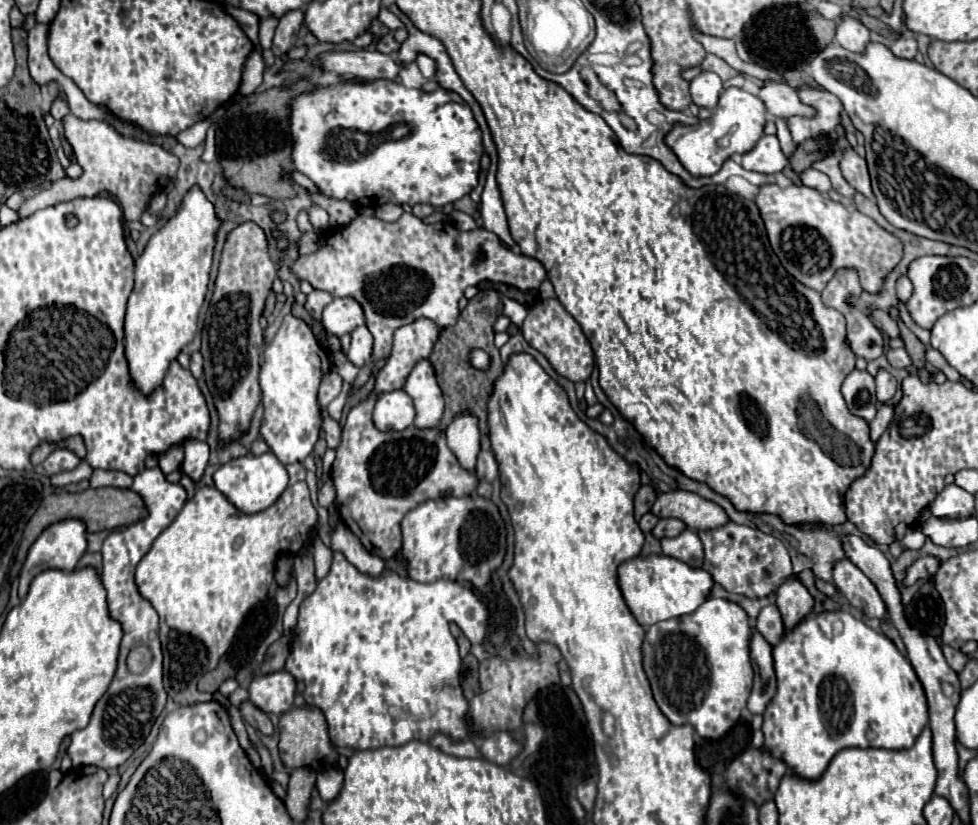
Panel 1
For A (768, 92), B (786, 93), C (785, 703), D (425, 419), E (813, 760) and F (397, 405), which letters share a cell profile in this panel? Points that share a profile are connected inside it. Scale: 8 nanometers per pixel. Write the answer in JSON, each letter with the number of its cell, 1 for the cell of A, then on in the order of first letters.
{"A":1,"B":1,"C":2,"D":3,"E":2,"F":4}

